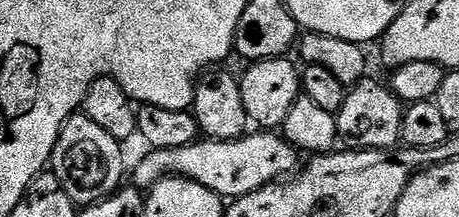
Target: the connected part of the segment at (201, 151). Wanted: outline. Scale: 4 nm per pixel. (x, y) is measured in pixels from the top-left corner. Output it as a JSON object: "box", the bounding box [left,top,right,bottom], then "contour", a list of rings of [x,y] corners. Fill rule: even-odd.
{"box":[134,130,297,198],"contour":[[[256,130],[241,136],[239,140],[200,138],[196,143],[187,144],[181,148],[153,148],[145,153],[145,156],[136,164],[136,180],[134,180],[135,187],[141,190],[150,190],[159,180],[165,180],[167,176],[184,176],[187,180],[206,186],[211,192],[217,192],[221,198],[235,198],[250,194],[259,188],[265,188],[267,184],[275,184],[281,178],[297,171],[297,149],[293,148],[283,135],[272,130]]]}

